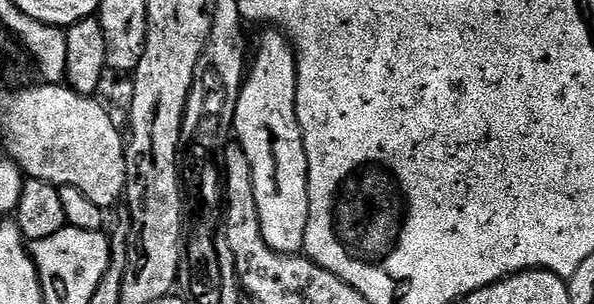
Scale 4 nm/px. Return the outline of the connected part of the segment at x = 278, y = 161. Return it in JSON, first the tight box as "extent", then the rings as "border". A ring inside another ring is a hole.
{"extent":[233,28,309,255],"border":[[[264,28],[264,33],[253,41],[253,56],[247,76],[235,104],[233,137],[248,157],[252,173],[253,195],[260,217],[260,233],[273,251],[295,255],[302,250],[305,227],[309,219],[309,191],[307,190],[307,156],[303,146],[301,127],[297,119],[297,67],[295,51],[290,41],[278,28]]]}

